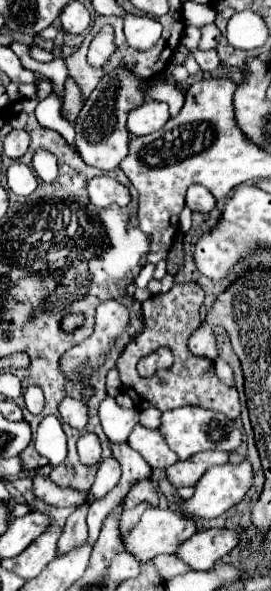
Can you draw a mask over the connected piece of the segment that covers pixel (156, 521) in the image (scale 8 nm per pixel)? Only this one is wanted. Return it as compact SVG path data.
M150 507L144 511L138 525L134 525L124 539L124 549L146 563L156 555L172 555L180 543L184 543L190 535L196 533L196 521L188 519L182 513L172 509Z

